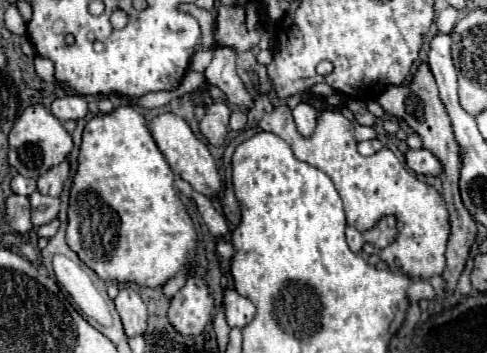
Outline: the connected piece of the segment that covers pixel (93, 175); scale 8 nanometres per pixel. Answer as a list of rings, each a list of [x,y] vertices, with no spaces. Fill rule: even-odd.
[[[122,105],[112,113],[100,113],[84,127],[78,169],[70,187],[66,243],[102,281],[162,287],[182,269],[186,269],[188,277],[196,273],[198,237],[194,221],[176,193],[174,173],[156,147],[146,119],[132,105]]]

